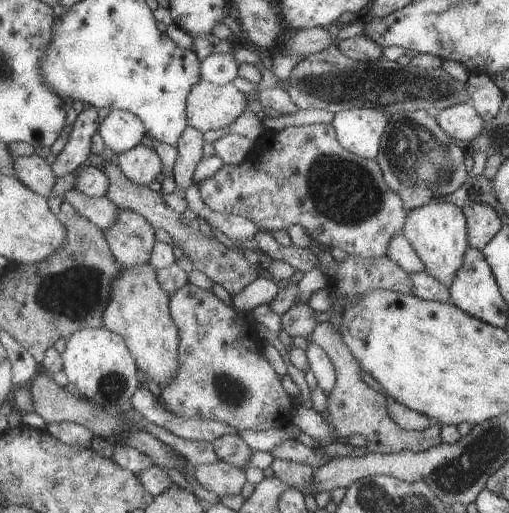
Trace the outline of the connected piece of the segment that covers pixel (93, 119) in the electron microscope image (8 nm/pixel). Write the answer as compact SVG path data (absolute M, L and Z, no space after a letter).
M99 109L82 110L73 124L68 141L53 163L57 179L75 172L91 157L93 140L99 132Z

